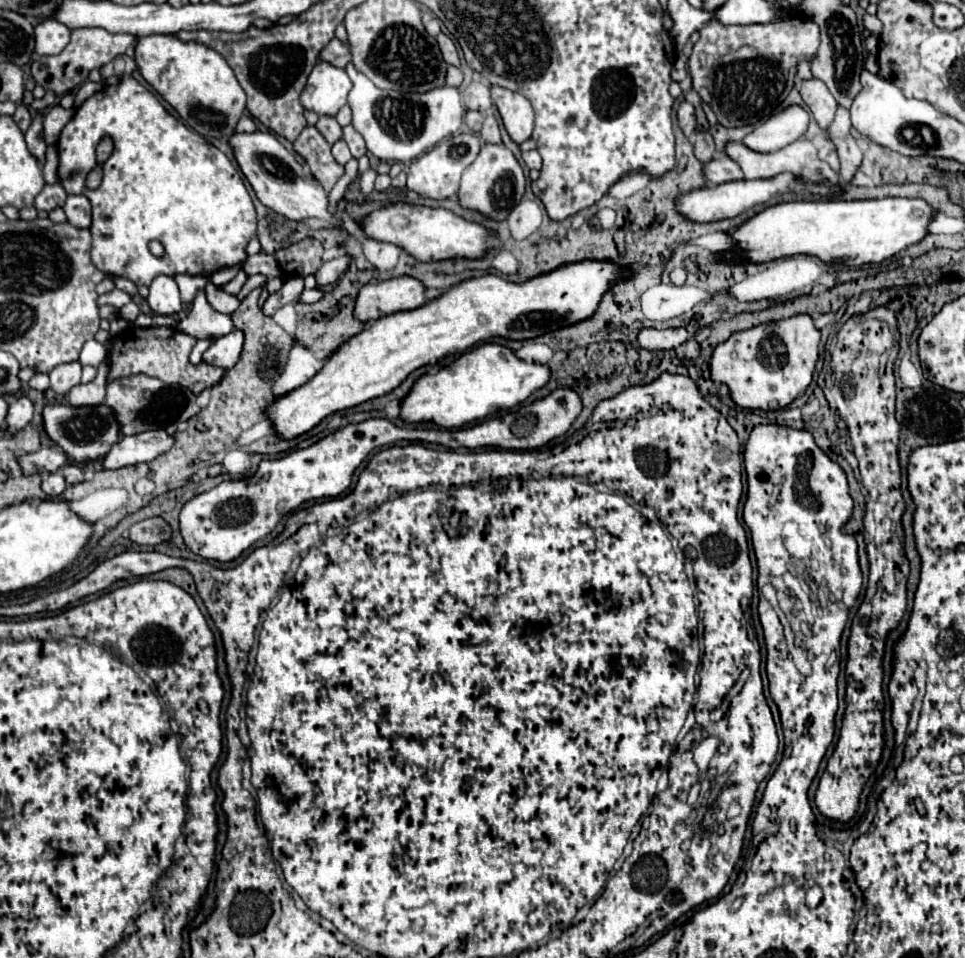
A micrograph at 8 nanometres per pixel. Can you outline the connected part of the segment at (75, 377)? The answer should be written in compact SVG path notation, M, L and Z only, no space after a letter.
M72 361L72 363L66 363L66 365L58 365L50 373L50 383L52 383L50 387L58 395L66 395L74 385L80 383L80 375L82 375L80 361Z

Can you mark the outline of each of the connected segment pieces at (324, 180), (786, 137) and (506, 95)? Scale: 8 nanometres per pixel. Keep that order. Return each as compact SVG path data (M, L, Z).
M306 127L294 141L294 151L306 161L312 175L324 187L326 193L332 191L336 181L344 175L344 167L338 165L330 153L330 145L318 133L316 127Z
M792 105L770 119L762 119L755 127L740 143L756 153L774 153L806 133L808 113Z
M492 87L492 99L500 111L502 123L512 141L520 145L530 139L534 127L534 111L530 101L524 95L508 91L504 87Z

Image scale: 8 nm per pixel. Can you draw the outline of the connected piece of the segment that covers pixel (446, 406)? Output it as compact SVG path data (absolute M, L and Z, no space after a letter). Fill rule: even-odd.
M484 343L466 351L436 375L420 377L404 397L400 417L408 423L432 421L446 429L462 427L526 401L536 389L542 389L550 381L550 375L552 371L548 365L528 363L506 345Z

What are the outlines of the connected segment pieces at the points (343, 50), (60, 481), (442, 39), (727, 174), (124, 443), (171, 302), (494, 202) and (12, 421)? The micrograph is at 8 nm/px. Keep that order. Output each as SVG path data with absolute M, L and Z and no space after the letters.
M332 39L324 51L320 53L320 59L322 61L328 61L336 67L346 67L350 61L352 61L352 55L350 55L350 45L340 41L340 39Z
M48 473L42 477L42 491L48 495L48 497L58 497L62 495L66 489L66 483L64 483L64 477L58 475L58 473Z
M440 33L440 35L436 37L436 41L438 41L438 45L440 45L440 51L442 51L442 55L444 55L444 61L446 61L448 65L460 67L460 57L458 57L458 53L456 53L454 43L452 43L444 33Z
M724 155L720 159L712 159L704 167L704 175L710 181L710 185L722 185L722 183L728 183L728 181L744 179L740 165L736 161L732 161L728 155Z
M148 431L132 437L122 437L100 459L102 469L122 469L126 465L138 465L156 459L172 447L172 437L160 431Z
M158 275L150 283L150 295L148 295L148 305L154 313L160 315L176 315L182 309L180 301L180 291L178 285L172 277L168 275Z
M484 143L478 157L474 163L462 173L462 183L460 183L460 205L466 209L476 209L492 219L506 219L512 207L516 207L524 195L524 173L516 157L512 155L510 149L504 145L492 145Z
M22 395L10 403L6 425L8 425L8 429L12 429L12 433L18 433L30 421L32 421L32 401L26 395Z

